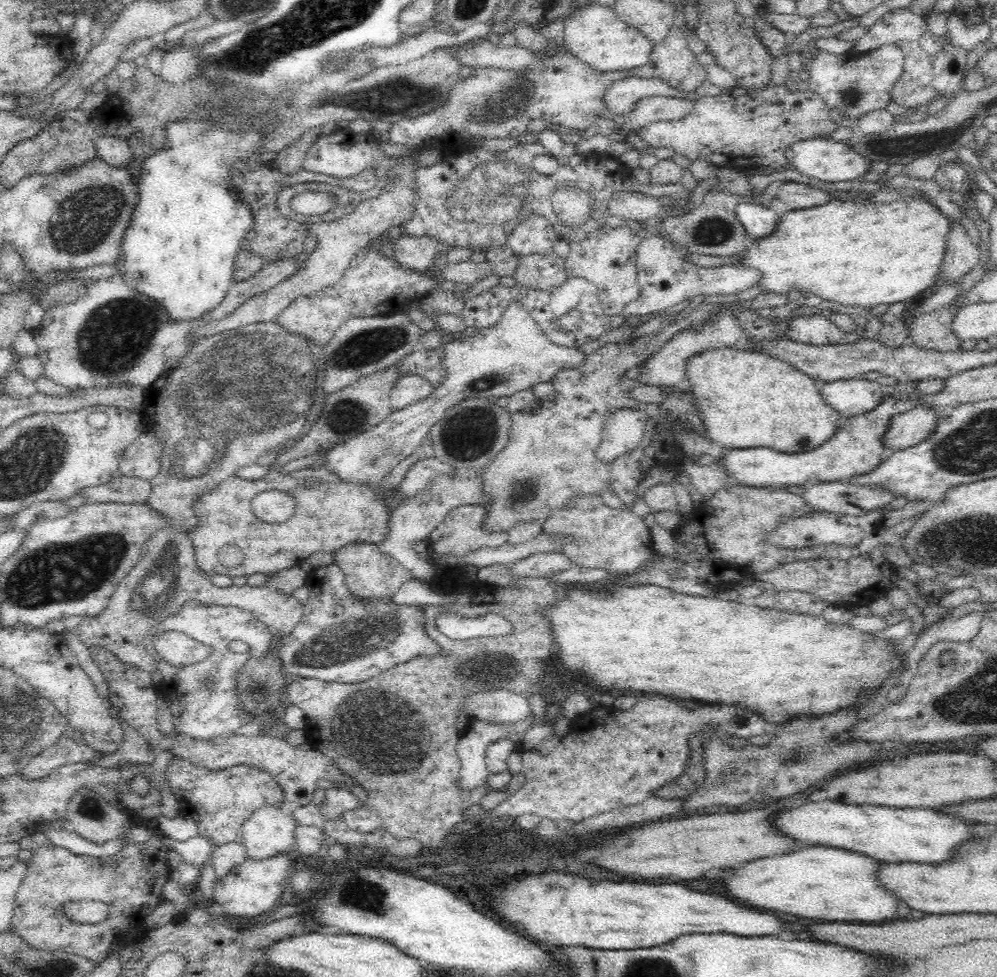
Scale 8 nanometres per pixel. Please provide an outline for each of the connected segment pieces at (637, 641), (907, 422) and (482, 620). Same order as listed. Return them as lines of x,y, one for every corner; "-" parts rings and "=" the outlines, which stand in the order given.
655,585
614,586
607,593
590,593
582,587
569,586
558,589
556,604
548,609
542,609
543,616
550,621
550,630
556,649
554,651
555,663
563,664
571,674
581,672
592,680
599,690
618,688
618,690
642,690
642,692
656,692
664,696
676,696
676,698
694,698
704,700
709,704
737,704
742,708
748,708
759,714
770,726
783,723
798,716
822,716
836,712
840,708
852,706
862,692
876,691
885,684
885,680
894,672
899,671
903,665
905,655
898,657
894,652
897,648
896,641
882,640
867,632
860,632
852,628
847,621
840,623
828,623
824,617
810,616
808,614
790,614
788,610
780,610
775,607
760,608
755,604
746,605
735,602
720,600
714,596
690,596
679,592
672,592
666,588
=
918,403
914,408
890,419
883,434
883,445
891,453
921,443
934,432
938,418
936,410
=
494,612
469,618
456,613
442,613
436,615
435,623
436,628
452,640
509,635
513,629
508,619

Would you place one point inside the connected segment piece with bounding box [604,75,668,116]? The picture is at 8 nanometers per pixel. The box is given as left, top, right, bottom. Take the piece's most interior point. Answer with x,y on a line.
621,97

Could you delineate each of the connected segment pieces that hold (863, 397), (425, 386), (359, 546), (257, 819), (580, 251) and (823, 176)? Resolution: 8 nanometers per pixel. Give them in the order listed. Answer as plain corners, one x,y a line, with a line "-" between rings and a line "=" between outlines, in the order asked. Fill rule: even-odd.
861,377
827,382
821,389
825,403
842,417
852,417
870,412
885,397
878,382
=
417,374
402,375
399,380
396,380
389,396
392,410
400,410
429,397
434,388
435,386
424,379
423,376
=
350,543
333,552
336,566
341,568
345,584
350,593
360,598
393,597
400,588
410,580
413,575
410,570
403,567
397,560
378,550
377,544
=
261,806
241,826
242,843
250,860
263,860
288,852
298,826
292,813
277,806
=
638,220
626,221
623,225
616,228
611,228
604,224
600,226
598,231
591,233
585,240
569,243
569,255
563,258
565,271
569,277
580,277
596,286
602,310
609,317
614,314
621,314
626,304
636,300
640,296
640,283
638,283
637,279
636,264
637,249
642,240
649,236
649,233
646,231
646,228
642,227
642,224
643,221
=
829,137
798,141
786,149
785,154
786,161
799,173
831,183
858,180
870,170
872,165
872,161
864,159
862,154
850,149
847,142
835,142

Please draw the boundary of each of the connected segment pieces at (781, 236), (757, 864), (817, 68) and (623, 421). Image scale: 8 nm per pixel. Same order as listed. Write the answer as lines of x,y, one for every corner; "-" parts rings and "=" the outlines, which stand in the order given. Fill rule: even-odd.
919,192
907,193
904,198
886,204
832,198
820,206
791,209
779,218
772,236
750,241
748,250
741,254
739,265
761,272
756,285
761,286
763,292
788,295
792,289
804,290
844,306
914,303
931,292
930,287
938,280
952,224
931,200
925,198
=
812,846
812,848
796,850
792,854
770,856
770,858
748,862
736,868
734,870
736,876
726,878
724,884
730,890
732,898
760,910
786,912
800,918
816,918
816,920
828,920
828,922
884,922
894,918
898,910
898,900
892,892
884,890
882,884
878,884
878,876
876,876
878,866
880,861
869,856
862,856
860,853
846,852
840,848
=
886,44
872,52
849,52
838,56
820,49
802,69
810,74
809,89
816,92
830,108
837,108
842,116
857,121
868,112
885,109
892,101
892,87
904,70
903,52
895,44
=
624,406
613,412
601,430
600,446
596,456
604,463
611,463
617,456
626,454
640,446
644,436
648,413
632,406

